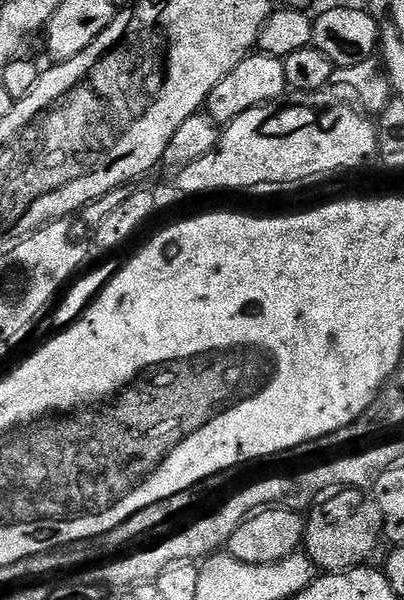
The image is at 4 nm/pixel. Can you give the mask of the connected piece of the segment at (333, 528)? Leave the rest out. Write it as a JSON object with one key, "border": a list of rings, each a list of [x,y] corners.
{"border":[[[344,487],[332,493],[308,511],[305,518],[303,548],[306,555],[321,570],[340,571],[360,563],[374,546],[383,530],[381,511],[376,499],[364,489]]]}

